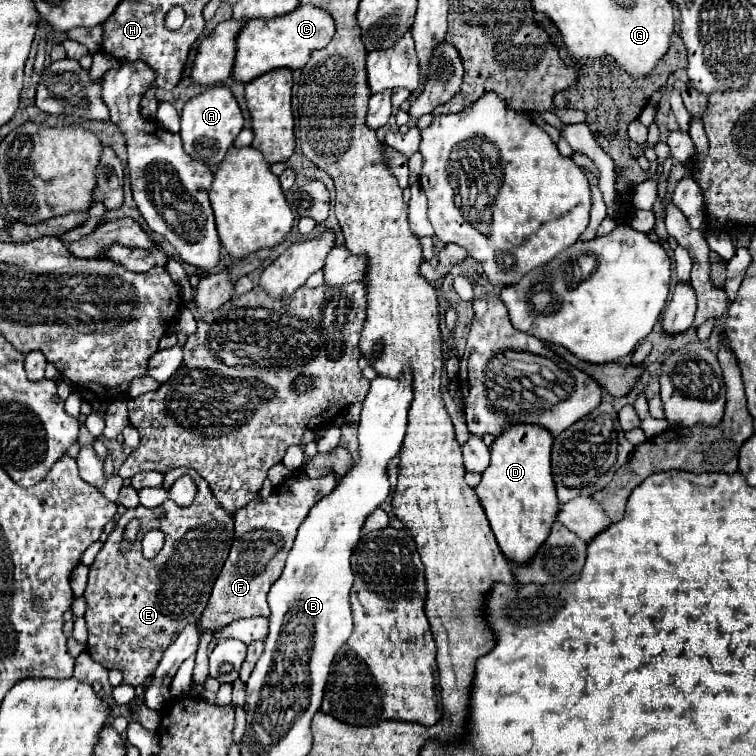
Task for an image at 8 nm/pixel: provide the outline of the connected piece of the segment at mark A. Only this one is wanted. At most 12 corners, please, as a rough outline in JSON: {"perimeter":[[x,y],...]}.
{"perimeter":[[227,86],[181,112],[183,150],[215,168],[243,128]]}

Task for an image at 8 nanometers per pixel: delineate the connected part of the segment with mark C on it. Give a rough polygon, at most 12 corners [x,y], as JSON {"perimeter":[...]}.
{"perimeter":[[297,6],[247,20],[233,80],[303,68],[335,34],[333,18]]}

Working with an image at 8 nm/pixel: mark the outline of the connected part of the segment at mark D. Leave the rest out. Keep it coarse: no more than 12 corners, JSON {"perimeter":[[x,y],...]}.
{"perimeter":[[513,424],[475,486],[497,544],[529,560],[559,500],[553,436]]}

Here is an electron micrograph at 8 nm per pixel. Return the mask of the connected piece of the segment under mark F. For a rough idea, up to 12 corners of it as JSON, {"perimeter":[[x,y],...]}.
{"perimeter":[[297,472],[235,512],[235,540],[201,632],[269,618],[309,508],[333,472]]}

